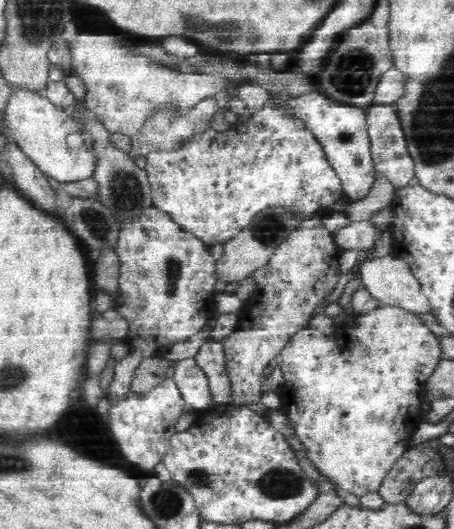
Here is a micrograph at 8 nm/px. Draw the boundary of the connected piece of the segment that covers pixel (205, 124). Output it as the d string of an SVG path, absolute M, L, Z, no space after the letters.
M214 97L204 98L196 102L194 106L181 106L177 100L158 104L146 116L142 126L130 136L130 153L139 158L140 156L147 157L152 153L173 153L180 150L189 145L198 135L205 135L205 132L214 129L212 122L220 111L222 110Z

